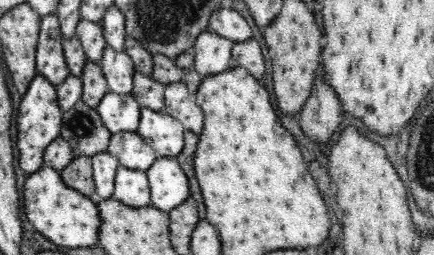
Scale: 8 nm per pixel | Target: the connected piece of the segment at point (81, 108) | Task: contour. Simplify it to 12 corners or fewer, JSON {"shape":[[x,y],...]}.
{"shape":[[82,100],[62,113],[73,158],[107,153],[111,134]]}

